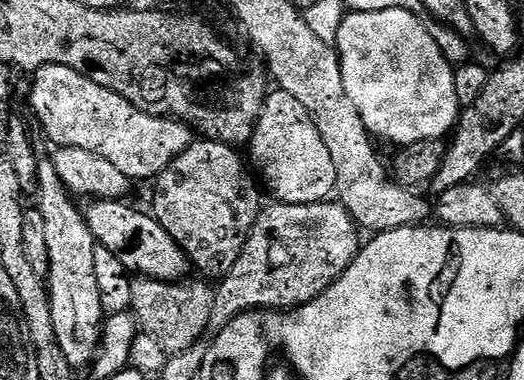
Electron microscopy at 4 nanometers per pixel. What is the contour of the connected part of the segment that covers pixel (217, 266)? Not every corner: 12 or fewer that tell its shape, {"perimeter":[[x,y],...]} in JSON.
{"perimeter":[[193,139],[152,215],[210,280],[264,206],[245,157]]}

